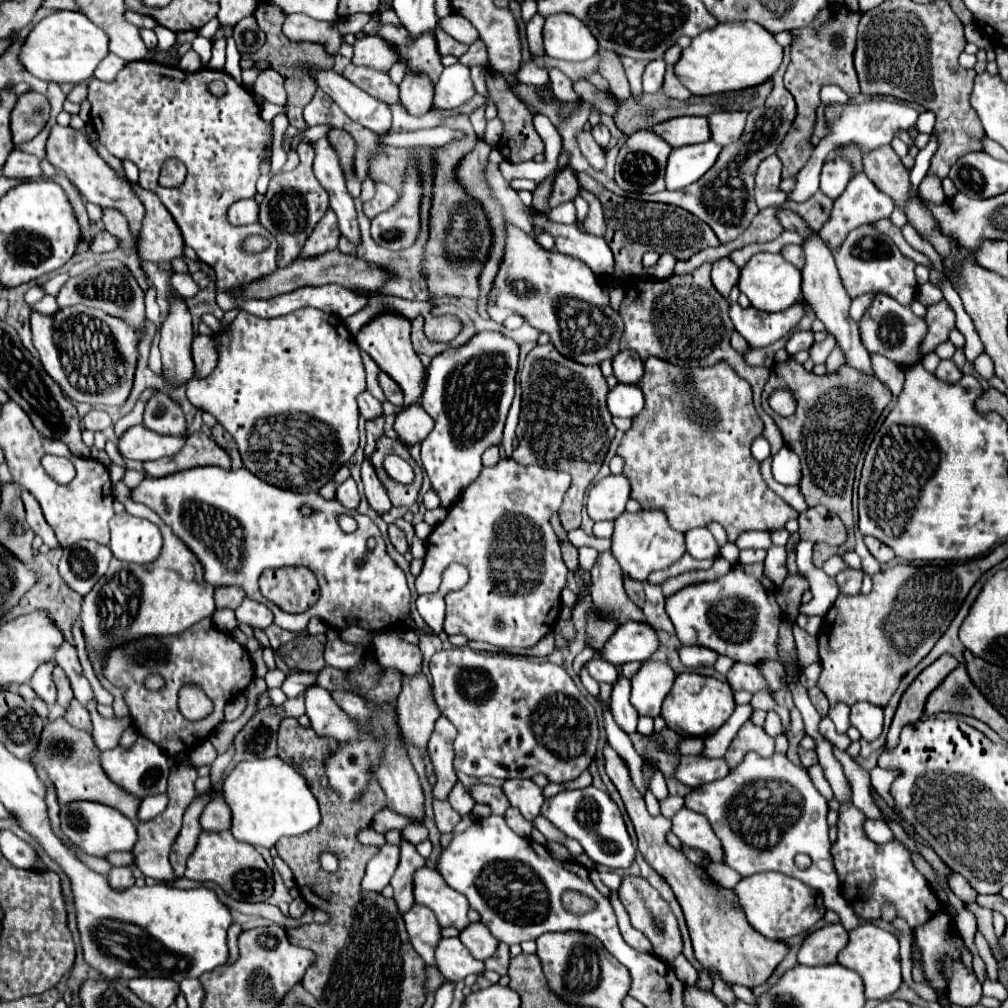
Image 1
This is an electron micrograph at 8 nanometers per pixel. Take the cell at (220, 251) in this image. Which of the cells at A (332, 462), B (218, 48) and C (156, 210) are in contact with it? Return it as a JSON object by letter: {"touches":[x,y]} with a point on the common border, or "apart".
{"A":{"touches":[293,311]},"B":{"touches":[214,69]},"C":{"touches":[167,210]}}

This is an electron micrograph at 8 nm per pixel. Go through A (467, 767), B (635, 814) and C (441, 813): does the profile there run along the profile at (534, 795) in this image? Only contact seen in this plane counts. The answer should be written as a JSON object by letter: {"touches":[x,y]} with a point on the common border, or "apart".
{"A":{"touches":[517,778]},"B":"apart","C":"apart"}

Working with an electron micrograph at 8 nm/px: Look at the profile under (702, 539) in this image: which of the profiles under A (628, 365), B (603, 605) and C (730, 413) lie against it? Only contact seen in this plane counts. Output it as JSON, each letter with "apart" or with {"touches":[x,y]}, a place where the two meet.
{"A":"apart","B":"apart","C":{"touches":[695,528]}}

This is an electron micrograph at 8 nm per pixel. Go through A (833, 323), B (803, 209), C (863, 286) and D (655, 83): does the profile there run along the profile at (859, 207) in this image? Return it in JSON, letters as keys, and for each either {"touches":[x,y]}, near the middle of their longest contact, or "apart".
{"A":{"touches":[824,242]},"B":{"touches":[830,216]},"C":{"touches":[847,234]},"D":"apart"}

